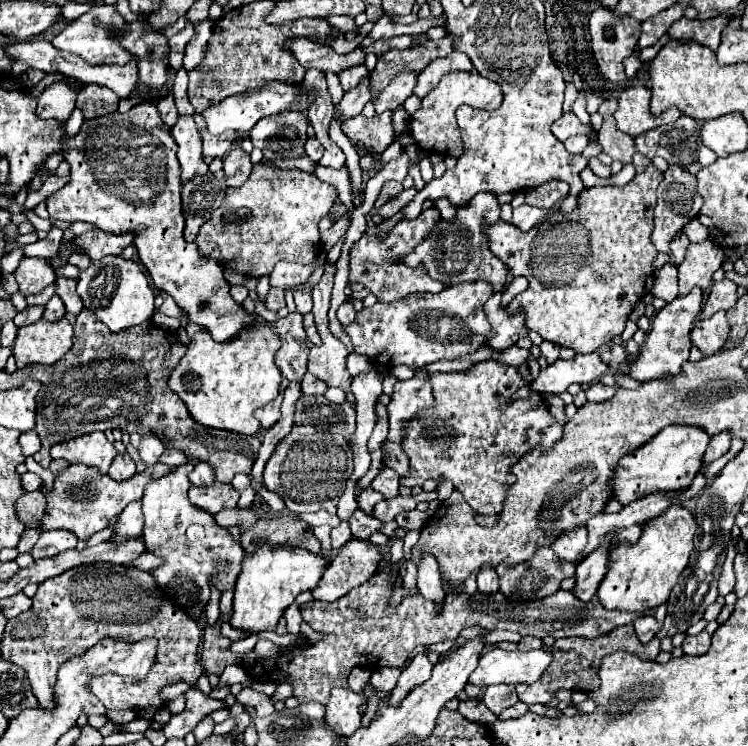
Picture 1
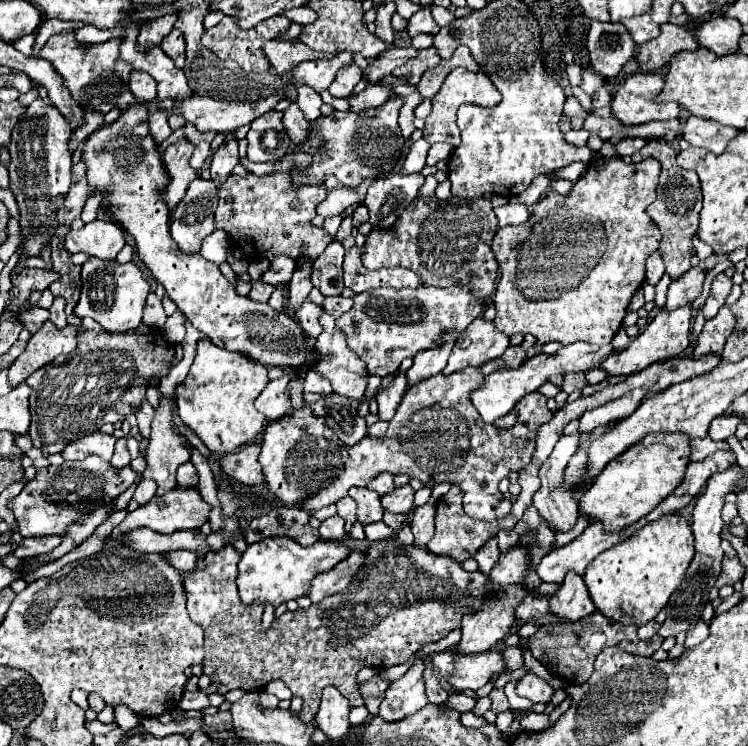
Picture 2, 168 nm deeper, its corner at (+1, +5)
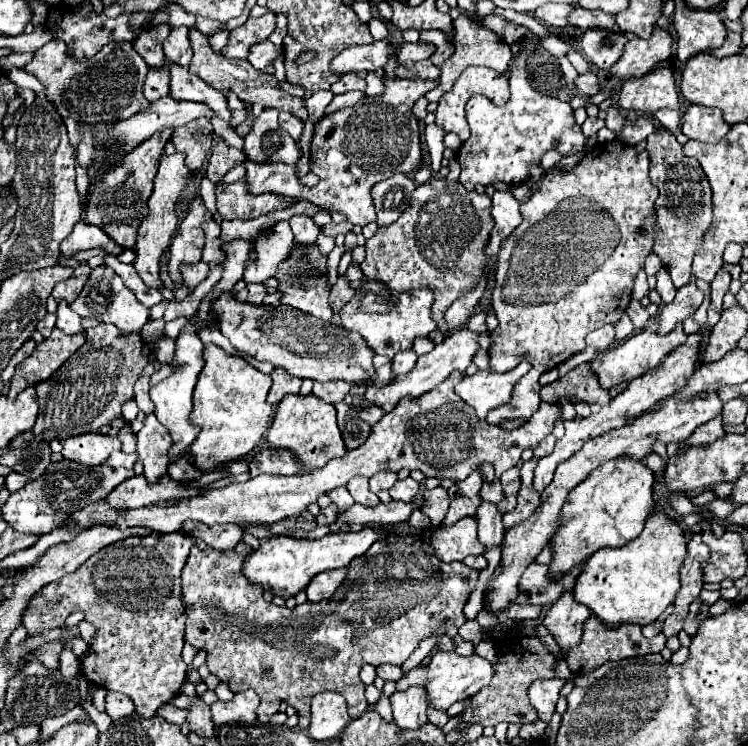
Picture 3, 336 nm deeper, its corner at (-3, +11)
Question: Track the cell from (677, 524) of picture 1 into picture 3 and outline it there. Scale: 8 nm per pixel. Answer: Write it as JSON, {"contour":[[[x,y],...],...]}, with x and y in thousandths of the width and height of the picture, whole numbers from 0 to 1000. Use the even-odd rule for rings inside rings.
{"contour":[[[876,686],[868,692],[860,713],[849,724],[844,724],[830,735],[806,735],[779,756],[777,769],[769,775],[766,802],[774,810],[782,810],[790,818],[790,823],[795,823],[814,842],[828,842],[830,836],[838,834],[865,839],[876,834],[881,823],[902,804],[902,796],[908,791],[908,761],[916,751],[916,743],[918,743],[918,718],[908,705],[908,700],[897,697],[884,686]]]}

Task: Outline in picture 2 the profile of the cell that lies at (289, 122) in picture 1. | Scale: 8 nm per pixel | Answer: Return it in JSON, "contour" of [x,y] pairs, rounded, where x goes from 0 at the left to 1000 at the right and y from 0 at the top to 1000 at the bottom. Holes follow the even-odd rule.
{"contour":[[[362,147],[341,158],[330,177],[330,190],[330,212],[336,217],[362,217],[381,209],[389,198],[389,188],[378,169],[378,150]]]}

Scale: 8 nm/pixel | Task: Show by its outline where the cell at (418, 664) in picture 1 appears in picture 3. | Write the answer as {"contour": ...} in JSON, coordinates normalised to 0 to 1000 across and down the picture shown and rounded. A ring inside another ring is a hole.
{"contour":[[[547,922],[523,933],[528,971],[536,979],[557,979],[571,968],[571,933],[568,922]]]}

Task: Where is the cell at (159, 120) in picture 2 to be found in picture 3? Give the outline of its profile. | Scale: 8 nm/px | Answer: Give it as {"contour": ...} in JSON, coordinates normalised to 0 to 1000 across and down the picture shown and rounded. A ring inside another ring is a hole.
{"contour":[[[229,174],[210,177],[210,182],[202,182],[194,188],[194,193],[186,193],[172,209],[162,214],[159,223],[143,228],[132,241],[122,244],[116,252],[114,265],[114,300],[135,303],[135,308],[162,332],[178,335],[186,316],[186,303],[191,292],[199,287],[197,268],[205,257],[205,239],[213,225],[213,212],[218,209],[218,198],[229,182]]]}

